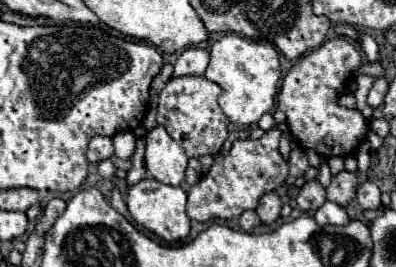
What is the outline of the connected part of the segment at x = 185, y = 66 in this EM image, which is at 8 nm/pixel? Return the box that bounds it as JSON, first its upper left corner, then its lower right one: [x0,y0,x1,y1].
[174,47,208,75]

